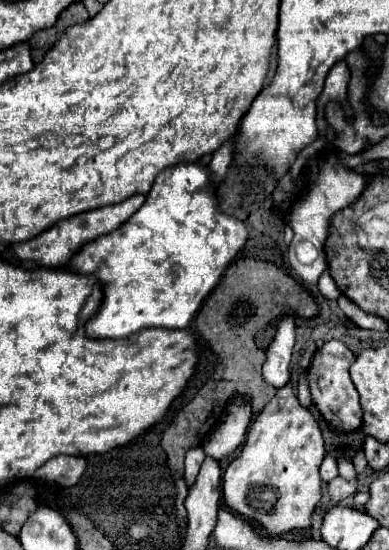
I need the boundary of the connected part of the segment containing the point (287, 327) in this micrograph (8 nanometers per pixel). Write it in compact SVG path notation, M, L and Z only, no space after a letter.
M284 317L278 323L278 331L274 341L270 343L266 351L266 363L264 363L264 379L274 385L276 389L284 387L290 379L288 367L290 367L290 355L294 347L294 319Z

